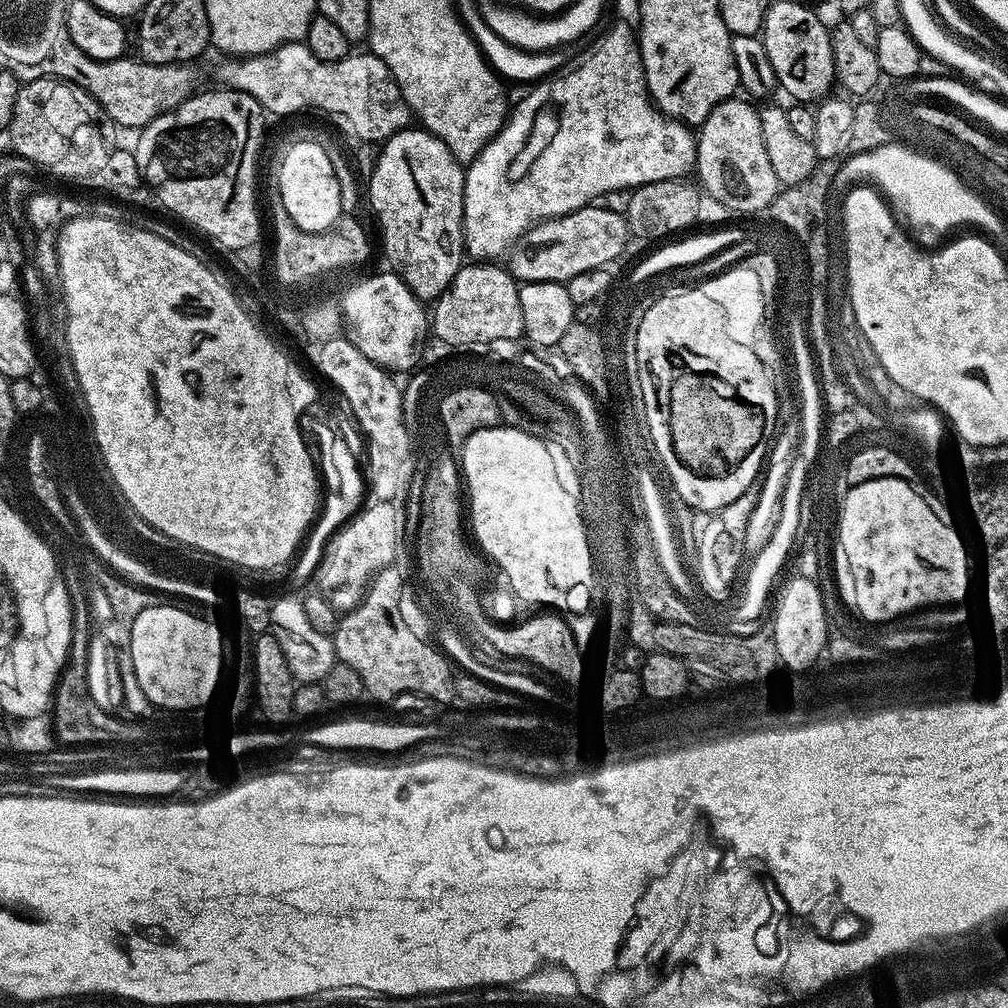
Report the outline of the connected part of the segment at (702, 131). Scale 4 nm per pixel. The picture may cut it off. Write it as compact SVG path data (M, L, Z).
M733 98L723 100L706 118L704 124L699 125L696 136L696 166L695 175L700 175L698 184L705 193L708 192L720 204L733 208L736 212L760 212L769 207L781 192L782 185L778 178L774 178L774 169L770 166L770 157L766 154L766 146L762 143L762 122L759 111L747 104L747 99Z

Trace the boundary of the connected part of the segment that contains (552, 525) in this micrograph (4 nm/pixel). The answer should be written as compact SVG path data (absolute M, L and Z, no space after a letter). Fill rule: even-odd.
M504 426L478 429L469 434L463 443L463 449L458 456L459 463L462 465L462 480L468 483L468 500L472 503L472 533L474 540L484 540L484 545L479 549L481 553L492 552L492 558L500 560L500 564L506 564L512 576L512 585L517 591L517 598L530 599L537 602L550 602L562 606L562 610L568 614L583 609L584 599L588 597L588 573L584 570L584 551L582 550L582 537L580 527L574 522L572 509L576 503L570 496L560 488L555 478L554 466L551 465L551 458L546 452L544 441L533 433L525 431L523 427L504 428Z

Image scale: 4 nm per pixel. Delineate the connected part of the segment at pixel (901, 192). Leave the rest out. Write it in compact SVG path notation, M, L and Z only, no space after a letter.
M897 142L882 145L866 152L849 155L837 169L841 181L870 177L891 205L918 227L930 227L936 232L946 232L968 224L996 238L1002 230L999 216L987 205L980 194L967 187L957 173L931 155L922 155L913 147Z

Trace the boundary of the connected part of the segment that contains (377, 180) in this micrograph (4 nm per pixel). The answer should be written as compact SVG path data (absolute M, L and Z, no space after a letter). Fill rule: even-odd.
M409 126L395 132L389 140L383 141L380 157L376 160L376 165L372 168L372 177L368 180L368 192L366 188L366 200L372 203L372 208L376 211L376 220L380 223L380 232L384 235L384 252L392 259L390 264L391 271L397 276L401 276L406 282L406 286L410 286L410 290L422 302L434 302L445 290L450 286L450 282L454 278L454 274L458 274L458 270L465 263L466 249L464 247L464 173L465 165L454 158L454 154L446 146L446 142L442 142L434 134L425 132L419 126Z

